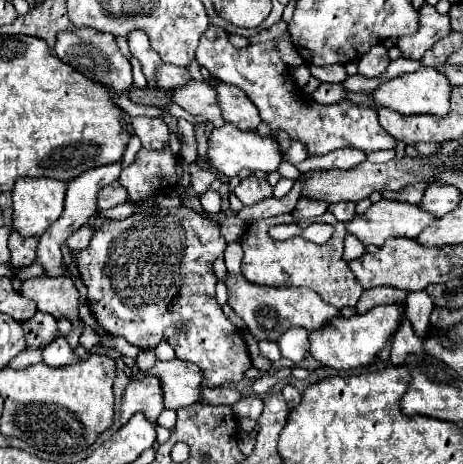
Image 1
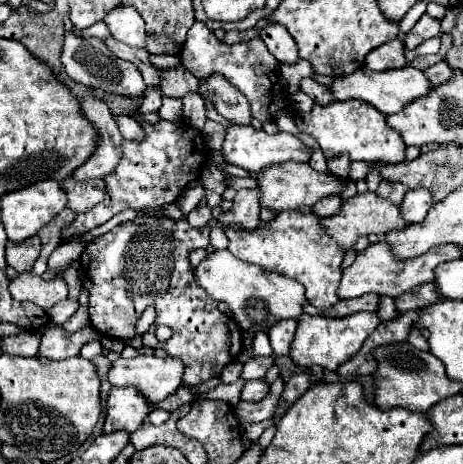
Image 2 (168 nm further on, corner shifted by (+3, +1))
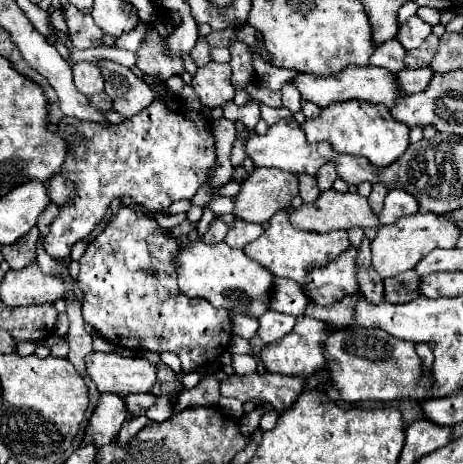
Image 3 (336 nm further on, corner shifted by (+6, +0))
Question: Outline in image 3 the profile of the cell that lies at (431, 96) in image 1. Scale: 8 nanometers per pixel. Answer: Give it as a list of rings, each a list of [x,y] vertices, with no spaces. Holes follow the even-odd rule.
[[[348,65],[348,69],[342,69],[336,75],[314,75],[314,73],[298,73],[292,83],[296,85],[296,89],[300,91],[304,101],[310,101],[318,107],[328,107],[332,103],[338,101],[352,101],[352,99],[360,99],[360,101],[368,101],[368,103],[380,103],[386,105],[388,109],[396,103],[396,99],[402,95],[394,75],[388,69],[380,69],[380,67],[356,67],[356,65]]]

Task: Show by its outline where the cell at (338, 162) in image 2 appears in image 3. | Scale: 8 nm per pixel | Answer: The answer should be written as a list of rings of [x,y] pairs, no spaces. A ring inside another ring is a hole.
[[[322,165],[316,173],[316,181],[322,191],[332,189],[332,183],[336,181],[336,169],[332,169],[332,165]]]

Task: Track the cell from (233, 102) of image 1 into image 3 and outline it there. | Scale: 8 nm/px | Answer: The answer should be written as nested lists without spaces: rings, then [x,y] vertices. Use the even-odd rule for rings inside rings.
[[[210,61],[204,67],[198,67],[192,77],[192,87],[200,95],[202,105],[206,107],[222,107],[226,101],[234,99],[234,87],[230,83],[230,63]]]

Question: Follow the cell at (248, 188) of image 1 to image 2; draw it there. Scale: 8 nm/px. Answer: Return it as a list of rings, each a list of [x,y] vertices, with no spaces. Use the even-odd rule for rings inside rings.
[[[243,188],[237,192],[231,210],[231,222],[241,222],[245,230],[257,228],[259,222],[259,188]]]

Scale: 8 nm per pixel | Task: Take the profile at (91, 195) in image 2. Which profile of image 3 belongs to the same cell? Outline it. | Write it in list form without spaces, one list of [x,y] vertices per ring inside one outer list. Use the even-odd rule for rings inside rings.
[[[56,173],[54,177],[50,177],[48,181],[48,197],[50,201],[58,203],[58,205],[64,205],[66,201],[70,201],[74,197],[74,185],[70,179],[62,177],[62,173]]]

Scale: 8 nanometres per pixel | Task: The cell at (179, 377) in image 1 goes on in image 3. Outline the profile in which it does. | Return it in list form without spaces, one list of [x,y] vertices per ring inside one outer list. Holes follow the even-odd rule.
[[[94,351],[86,357],[86,369],[100,393],[126,397],[128,393],[148,393],[156,383],[156,365],[144,357]]]

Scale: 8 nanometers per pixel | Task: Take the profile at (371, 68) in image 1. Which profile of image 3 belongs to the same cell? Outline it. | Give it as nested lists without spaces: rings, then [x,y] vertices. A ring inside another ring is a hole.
[[[390,39],[388,43],[376,47],[376,51],[372,53],[370,57],[370,65],[376,65],[376,67],[384,67],[392,73],[398,73],[404,69],[404,47],[400,45],[400,41],[396,39]]]

